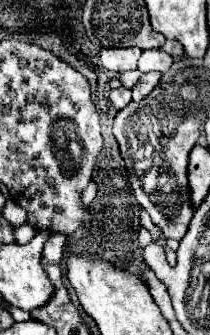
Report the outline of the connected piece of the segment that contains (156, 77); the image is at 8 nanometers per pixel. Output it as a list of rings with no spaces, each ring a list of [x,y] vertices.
[[[151,72],[151,74],[143,74],[141,78],[139,78],[139,82],[133,86],[133,100],[135,102],[139,102],[139,100],[143,100],[143,96],[147,96],[157,84],[159,84],[159,80],[161,80],[161,74],[159,72]]]

